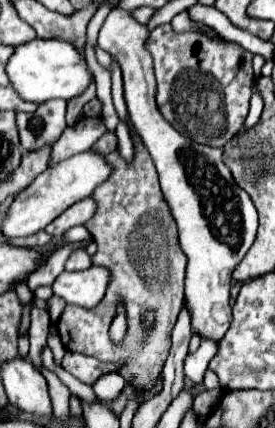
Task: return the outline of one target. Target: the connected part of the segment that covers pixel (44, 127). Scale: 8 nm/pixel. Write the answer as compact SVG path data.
M49 100L39 104L35 114L17 114L17 128L21 136L21 148L25 152L33 152L35 148L43 148L43 144L53 144L63 130L65 122L65 100Z

